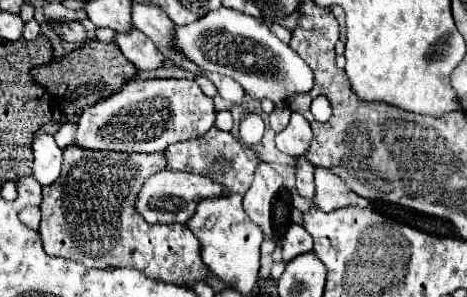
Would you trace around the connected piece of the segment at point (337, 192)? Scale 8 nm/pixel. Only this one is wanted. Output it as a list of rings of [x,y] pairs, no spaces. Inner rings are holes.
[[[318,167],[314,175],[316,183],[316,195],[314,195],[314,205],[322,211],[334,211],[342,207],[368,207],[370,201],[364,197],[358,197],[354,191],[350,191],[344,181],[334,175],[328,169]]]

